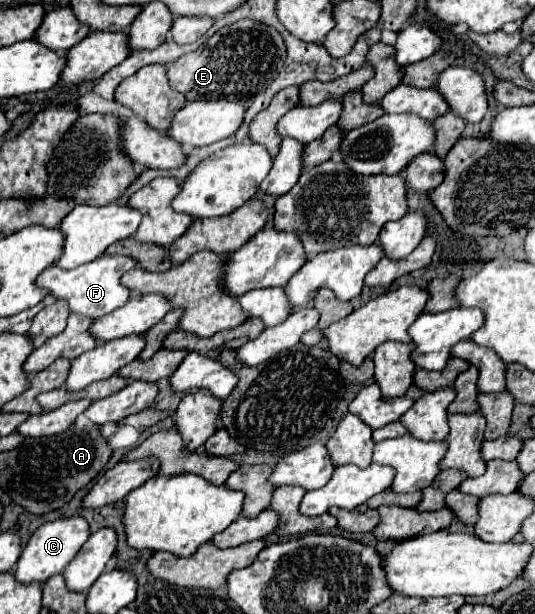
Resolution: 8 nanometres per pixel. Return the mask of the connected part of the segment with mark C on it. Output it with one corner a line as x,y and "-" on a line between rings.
72,516
72,518
58,518
54,522
46,522
42,524
28,540
26,548
22,550
22,556
16,564
16,580
18,582
46,582
50,576
60,574
70,562
72,558
78,554
78,550
84,546
84,542
90,536
90,528
88,522
80,516

